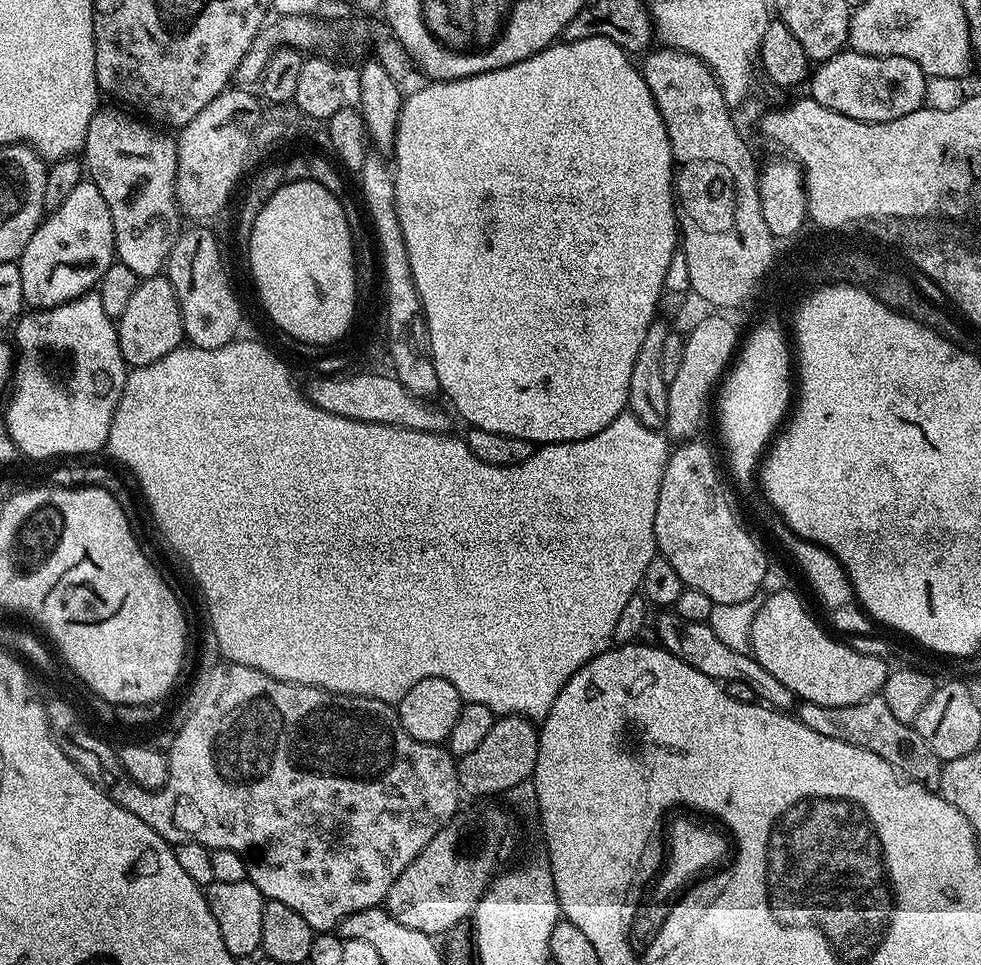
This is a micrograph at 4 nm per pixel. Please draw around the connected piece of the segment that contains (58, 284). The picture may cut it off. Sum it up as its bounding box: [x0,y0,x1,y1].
[18,178,116,310]

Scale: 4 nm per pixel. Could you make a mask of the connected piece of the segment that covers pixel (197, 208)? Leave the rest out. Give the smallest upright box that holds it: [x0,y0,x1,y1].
[175,86,262,222]

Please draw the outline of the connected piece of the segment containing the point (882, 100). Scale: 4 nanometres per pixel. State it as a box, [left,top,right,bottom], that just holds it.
[810,50,929,122]

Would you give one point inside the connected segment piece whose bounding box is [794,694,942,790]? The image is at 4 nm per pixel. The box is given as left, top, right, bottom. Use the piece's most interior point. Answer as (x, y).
(869, 724)

